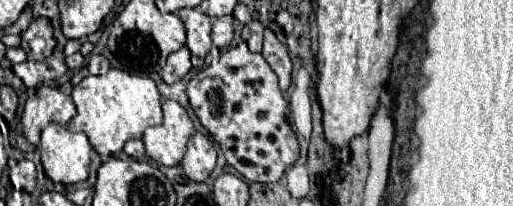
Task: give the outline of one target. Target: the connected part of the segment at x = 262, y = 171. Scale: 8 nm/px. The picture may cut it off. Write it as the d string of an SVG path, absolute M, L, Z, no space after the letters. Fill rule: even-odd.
M241 41L237 47L227 49L217 63L211 63L203 71L199 71L189 81L187 95L197 119L211 133L213 141L219 143L227 163L233 165L247 181L275 183L281 179L285 169L299 159L299 141L289 125L289 103L279 89L277 75L261 53L249 51L245 41Z

